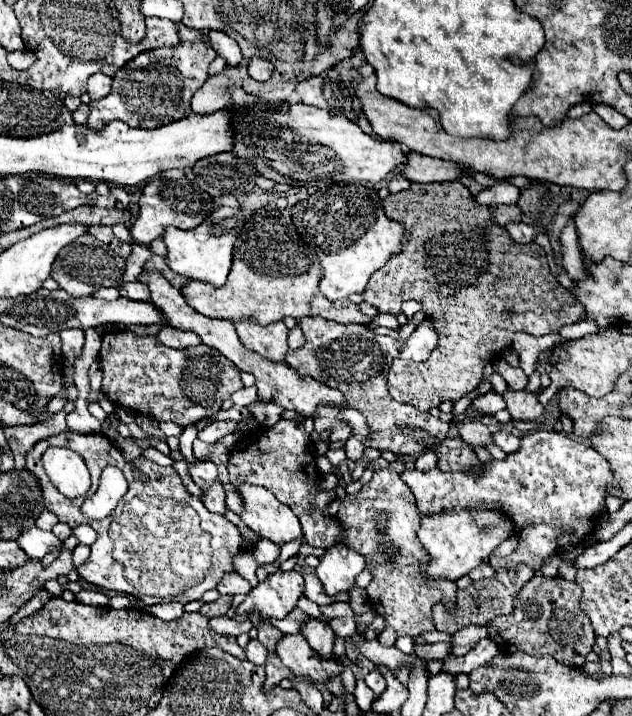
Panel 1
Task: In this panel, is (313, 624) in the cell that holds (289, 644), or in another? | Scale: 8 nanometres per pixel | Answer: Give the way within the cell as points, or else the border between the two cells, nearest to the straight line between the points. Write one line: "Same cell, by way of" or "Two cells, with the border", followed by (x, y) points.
Two cells, with the border (301, 634), (308, 640), (310, 647), (312, 647), (312, 649), (314, 649), (314, 651), (318, 655), (320, 655), (320, 657), (335, 658)

